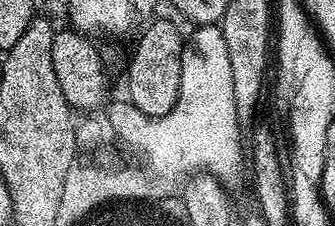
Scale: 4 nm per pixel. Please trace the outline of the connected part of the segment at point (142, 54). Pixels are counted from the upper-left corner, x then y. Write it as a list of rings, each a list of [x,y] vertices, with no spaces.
[[[149,20],[143,26],[142,32],[135,38],[136,50],[128,61],[127,100],[147,117],[166,115],[174,103],[178,103],[178,87],[182,83],[182,51],[186,40],[185,34],[180,34],[174,22],[156,20]]]

